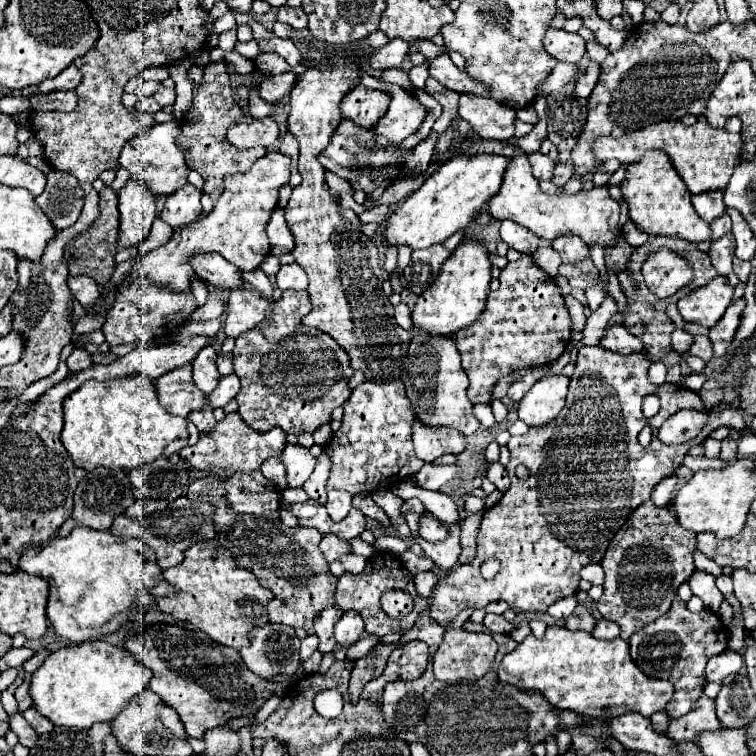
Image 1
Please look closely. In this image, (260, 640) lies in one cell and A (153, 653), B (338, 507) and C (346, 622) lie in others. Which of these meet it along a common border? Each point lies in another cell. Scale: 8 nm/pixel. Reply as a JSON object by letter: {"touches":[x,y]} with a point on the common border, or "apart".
{"A":{"touches":[250,669]},"B":"apart","C":"apart"}

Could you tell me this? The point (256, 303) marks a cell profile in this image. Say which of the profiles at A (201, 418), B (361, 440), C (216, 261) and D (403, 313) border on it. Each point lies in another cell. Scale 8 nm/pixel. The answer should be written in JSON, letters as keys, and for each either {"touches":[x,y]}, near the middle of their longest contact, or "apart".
{"A":"apart","B":"apart","C":{"touches":[236,288]},"D":"apart"}

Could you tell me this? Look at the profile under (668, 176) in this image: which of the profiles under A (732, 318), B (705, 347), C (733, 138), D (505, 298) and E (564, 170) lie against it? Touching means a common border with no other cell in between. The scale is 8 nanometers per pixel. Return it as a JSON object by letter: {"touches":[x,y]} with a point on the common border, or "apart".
{"A":"apart","B":"apart","C":{"touches":[671,165]},"D":"apart","E":"apart"}

